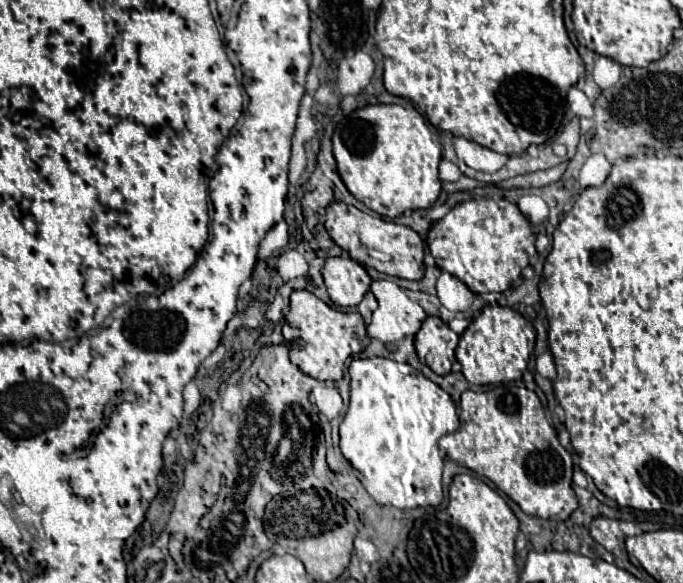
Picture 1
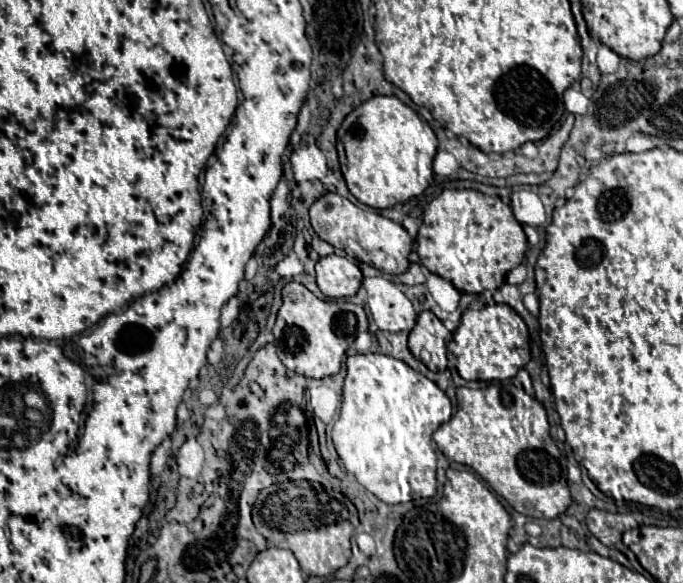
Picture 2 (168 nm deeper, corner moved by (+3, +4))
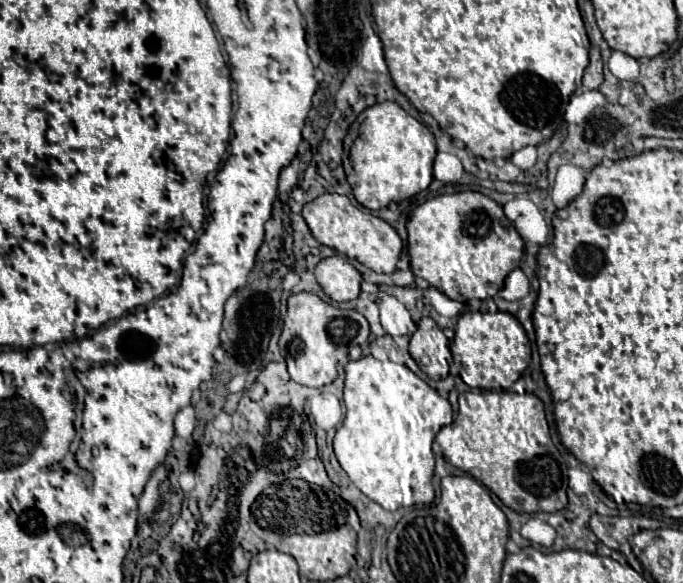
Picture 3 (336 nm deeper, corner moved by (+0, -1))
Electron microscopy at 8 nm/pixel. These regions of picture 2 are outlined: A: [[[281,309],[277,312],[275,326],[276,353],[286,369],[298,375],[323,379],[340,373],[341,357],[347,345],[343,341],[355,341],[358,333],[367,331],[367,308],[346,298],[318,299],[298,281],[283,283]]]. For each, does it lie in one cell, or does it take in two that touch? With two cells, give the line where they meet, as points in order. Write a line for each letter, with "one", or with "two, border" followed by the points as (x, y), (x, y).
A: one

